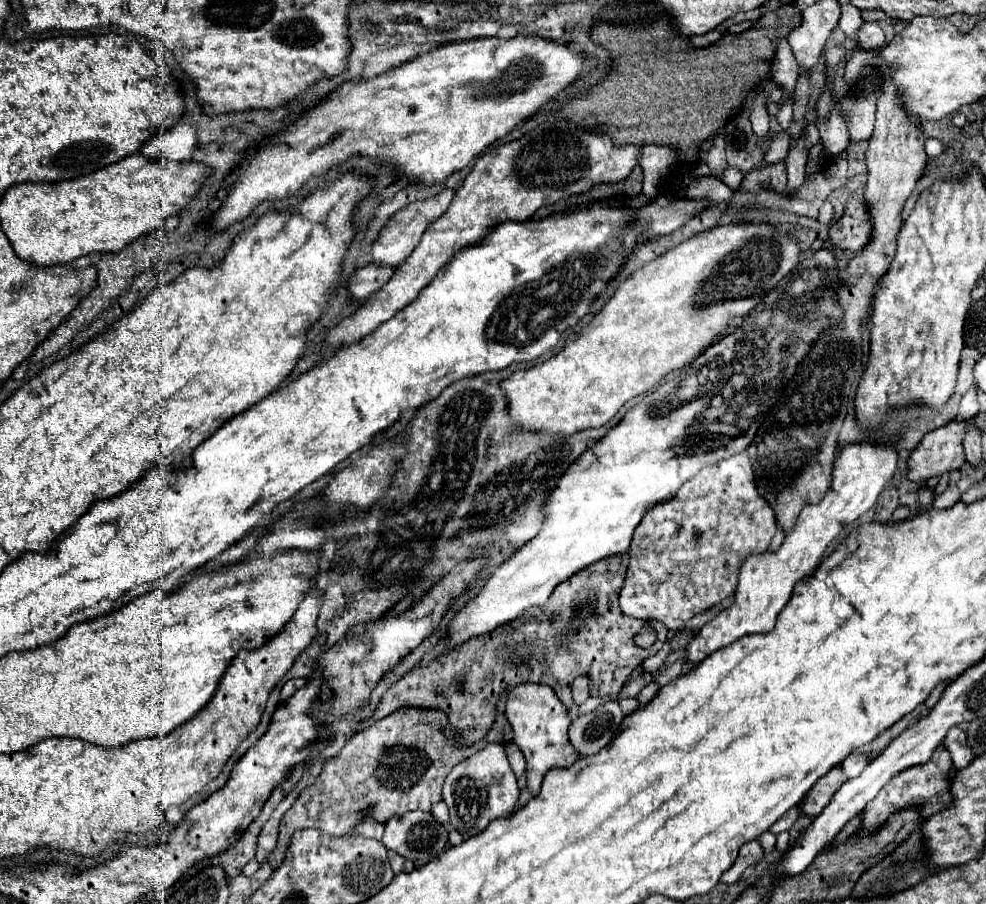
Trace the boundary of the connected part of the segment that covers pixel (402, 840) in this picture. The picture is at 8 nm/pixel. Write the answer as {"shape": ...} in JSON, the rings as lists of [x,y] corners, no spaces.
{"shape":[[[409,811],[385,823],[383,845],[411,861],[431,861],[447,841],[445,827],[429,811]]]}

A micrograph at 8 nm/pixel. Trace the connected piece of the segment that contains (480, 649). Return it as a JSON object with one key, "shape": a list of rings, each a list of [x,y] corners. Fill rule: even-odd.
{"shape":[[[621,553],[621,557],[605,557],[605,561],[585,567],[581,573],[557,585],[553,597],[549,597],[541,609],[529,609],[529,613],[523,613],[517,621],[501,625],[501,629],[493,629],[493,633],[485,633],[485,637],[475,637],[429,665],[415,667],[383,695],[369,719],[355,723],[355,731],[369,727],[401,707],[427,707],[445,711],[451,727],[471,745],[489,731],[489,705],[495,705],[499,691],[505,687],[513,689],[519,683],[545,683],[553,687],[561,703],[571,709],[571,685],[575,677],[585,675],[589,679],[591,697],[617,695],[629,675],[667,641],[665,625],[621,613],[617,597],[623,587],[627,565],[627,553]],[[643,625],[651,625],[657,631],[657,641],[649,649],[641,649],[633,643],[635,633]],[[457,679],[463,681],[463,693],[457,693],[457,687],[453,687]]]}

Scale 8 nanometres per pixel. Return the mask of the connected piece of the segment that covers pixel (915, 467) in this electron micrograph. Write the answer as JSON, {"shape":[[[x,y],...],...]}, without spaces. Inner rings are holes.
{"shape":[[[951,421],[945,427],[939,427],[931,433],[925,435],[925,439],[913,449],[913,453],[909,455],[909,469],[907,469],[907,479],[921,483],[927,481],[929,477],[939,477],[945,471],[951,469],[959,469],[965,463],[965,455],[963,455],[963,435],[965,435],[965,423],[963,421]]]}

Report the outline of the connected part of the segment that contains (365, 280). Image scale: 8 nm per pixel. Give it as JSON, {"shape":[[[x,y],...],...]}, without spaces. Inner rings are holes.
{"shape":[[[367,265],[359,269],[347,283],[347,291],[351,299],[367,299],[375,291],[379,291],[387,279],[393,275],[393,267],[377,267],[377,265]]]}

